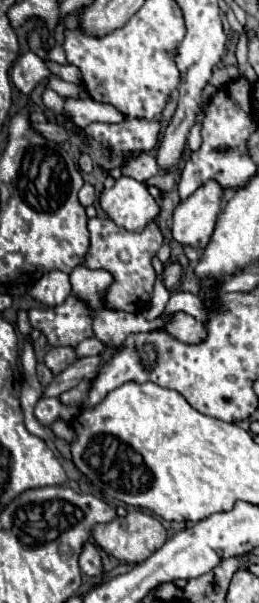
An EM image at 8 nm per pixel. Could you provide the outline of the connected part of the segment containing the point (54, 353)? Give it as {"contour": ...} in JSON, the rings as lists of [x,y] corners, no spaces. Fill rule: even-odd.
{"contour":[[[51,347],[45,355],[45,365],[51,369],[53,375],[59,375],[75,359],[77,359],[77,353],[75,353],[73,347]]]}

